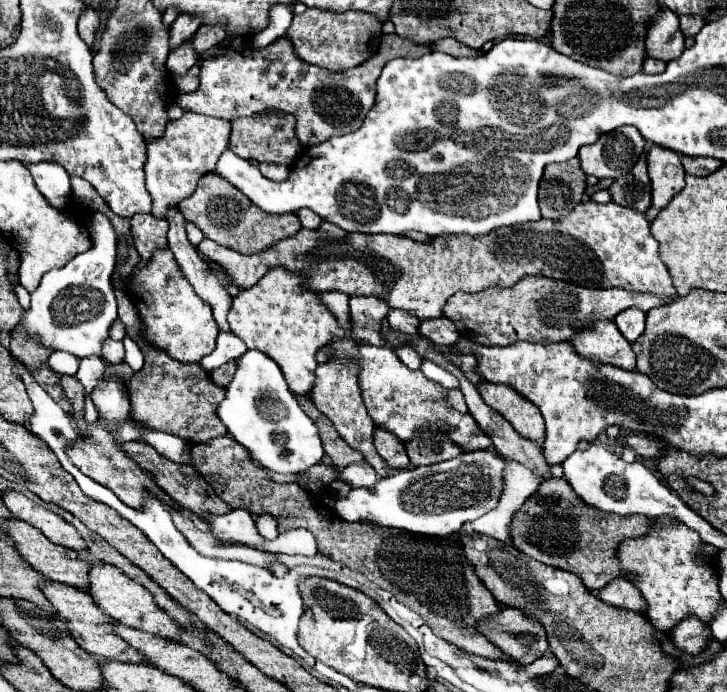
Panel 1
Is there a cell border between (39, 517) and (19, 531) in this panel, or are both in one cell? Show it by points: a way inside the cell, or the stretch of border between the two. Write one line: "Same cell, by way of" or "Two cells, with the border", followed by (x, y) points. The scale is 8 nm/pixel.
Two cells, with the border (12, 517), (28, 522), (31, 526), (38, 528), (51, 542), (77, 551)

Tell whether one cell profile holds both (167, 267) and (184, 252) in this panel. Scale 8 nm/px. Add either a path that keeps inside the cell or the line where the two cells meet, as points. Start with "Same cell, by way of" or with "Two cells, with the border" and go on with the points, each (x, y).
Two cells, with the border (168, 249), (171, 249), (183, 276), (191, 283), (197, 296), (200, 296), (212, 308), (213, 316), (219, 328)

